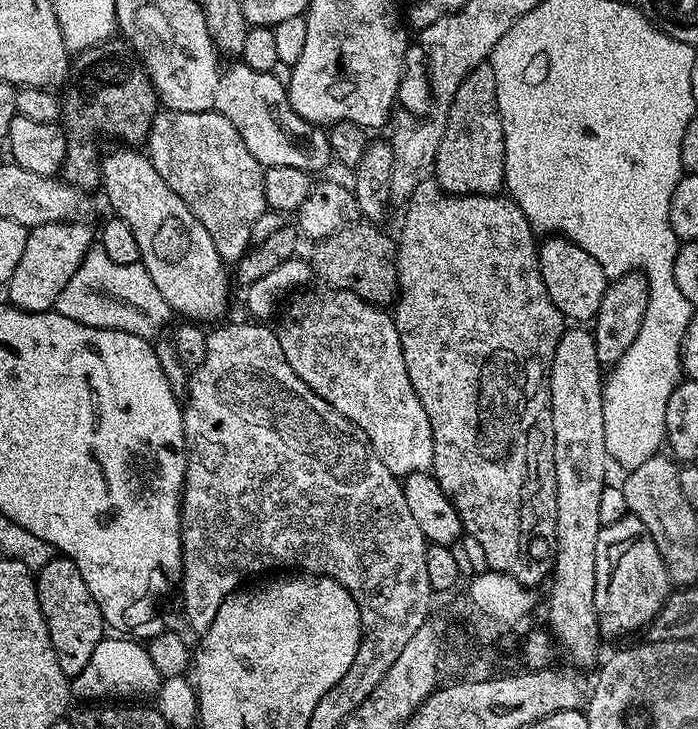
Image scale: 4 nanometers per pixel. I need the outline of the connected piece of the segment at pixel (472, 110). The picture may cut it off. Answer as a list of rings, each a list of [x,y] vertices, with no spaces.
[[[491,63],[470,70],[462,86],[458,86],[458,94],[452,96],[442,142],[438,142],[436,151],[434,179],[445,192],[453,192],[455,196],[491,196],[505,187],[504,131]]]

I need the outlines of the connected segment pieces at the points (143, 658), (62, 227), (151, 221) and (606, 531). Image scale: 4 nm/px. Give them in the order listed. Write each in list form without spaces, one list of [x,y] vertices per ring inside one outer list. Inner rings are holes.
[[[109,635],[94,646],[94,654],[90,654],[90,662],[82,666],[82,674],[71,677],[70,692],[80,702],[104,702],[107,696],[113,696],[116,702],[132,702],[135,696],[155,697],[160,689],[162,677],[150,658],[147,647],[139,639],[119,640]]]
[[[84,222],[43,224],[29,231],[26,250],[22,250],[22,258],[6,285],[7,303],[27,312],[46,312],[55,309],[58,294],[65,289],[89,248],[94,244],[94,228],[80,223]]]
[[[116,146],[112,153],[105,155],[100,162],[100,178],[102,181],[102,189],[108,195],[108,200],[112,203],[112,208],[117,217],[126,221],[130,226],[130,230],[134,230],[134,238],[138,242],[138,250],[140,251],[140,263],[144,264],[146,271],[153,278],[154,283],[158,286],[158,291],[162,294],[162,298],[169,304],[171,311],[178,314],[181,312],[181,317],[187,318],[192,322],[205,322],[204,320],[219,321],[219,316],[228,308],[228,276],[230,280],[230,272],[226,269],[225,261],[220,259],[218,250],[214,250],[214,238],[210,238],[210,233],[206,231],[206,226],[202,226],[202,222],[198,222],[198,218],[194,218],[194,214],[190,210],[190,206],[186,206],[186,202],[182,202],[182,198],[178,198],[178,194],[174,194],[174,190],[170,190],[170,186],[166,186],[166,182],[162,178],[162,174],[158,174],[158,170],[154,170],[151,160],[143,151],[137,150],[132,146]]]
[[[631,514],[601,527],[596,543],[594,574],[594,610],[605,637],[624,636],[635,628],[643,629],[670,595],[670,581],[662,556],[658,554],[658,546],[654,546],[646,526]]]

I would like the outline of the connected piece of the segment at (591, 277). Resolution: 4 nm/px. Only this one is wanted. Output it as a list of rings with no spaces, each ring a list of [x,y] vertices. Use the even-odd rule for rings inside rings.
[[[548,238],[539,245],[540,277],[546,282],[546,294],[550,294],[550,302],[558,306],[558,310],[569,321],[592,322],[598,314],[598,306],[602,303],[602,294],[606,277],[602,266],[594,262],[582,246],[578,246],[572,240],[563,238]],[[588,320],[588,321],[584,321]]]

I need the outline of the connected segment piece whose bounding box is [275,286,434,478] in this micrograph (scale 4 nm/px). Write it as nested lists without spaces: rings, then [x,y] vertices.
[[[316,286],[313,292],[308,291],[301,291],[287,301],[288,309],[286,304],[279,313],[280,326],[275,329],[291,369],[360,431],[392,476],[403,478],[412,472],[429,471],[434,458],[430,418],[426,418],[426,410],[422,410],[422,402],[414,394],[414,386],[406,374],[406,358],[402,358],[395,319],[389,313],[387,316],[381,305],[366,302],[350,290]]]

